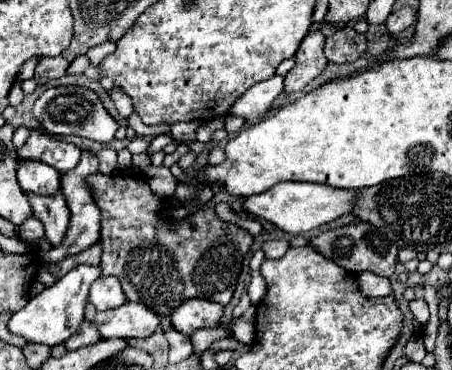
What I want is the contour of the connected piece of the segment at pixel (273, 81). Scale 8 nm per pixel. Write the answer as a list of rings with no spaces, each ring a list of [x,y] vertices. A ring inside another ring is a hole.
[[[274,75],[266,81],[256,83],[250,87],[230,109],[230,115],[238,115],[248,123],[256,123],[268,113],[272,101],[282,93],[284,89],[284,77]]]

